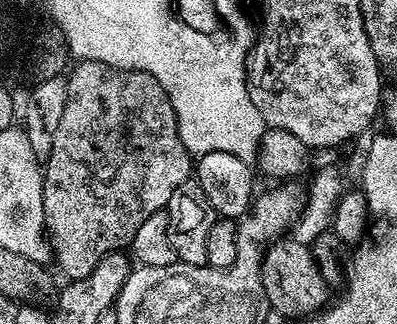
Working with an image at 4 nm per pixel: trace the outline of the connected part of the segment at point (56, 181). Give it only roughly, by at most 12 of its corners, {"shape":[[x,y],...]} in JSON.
{"shape":[[79,61],[43,171],[64,278],[193,173],[165,87]]}

